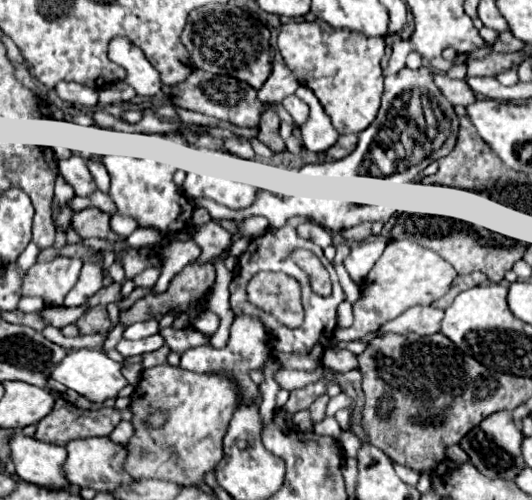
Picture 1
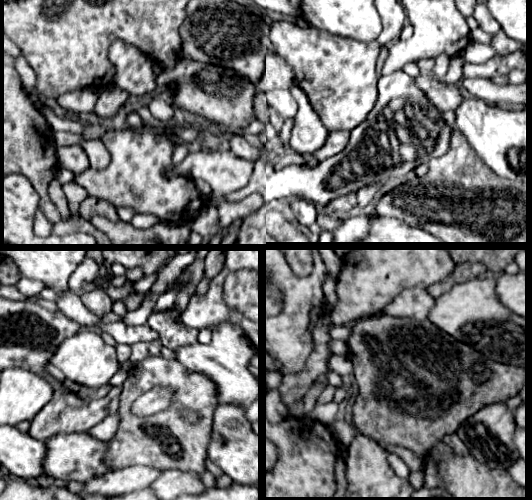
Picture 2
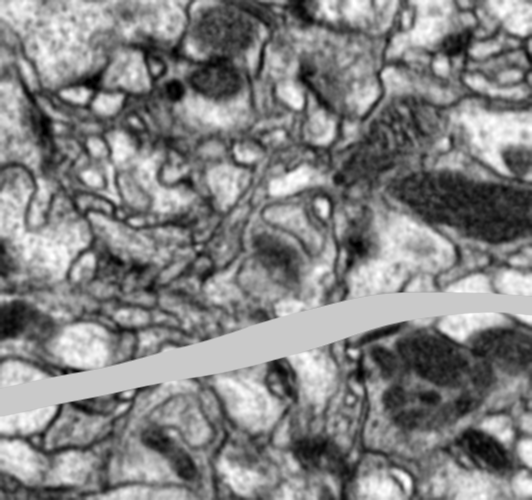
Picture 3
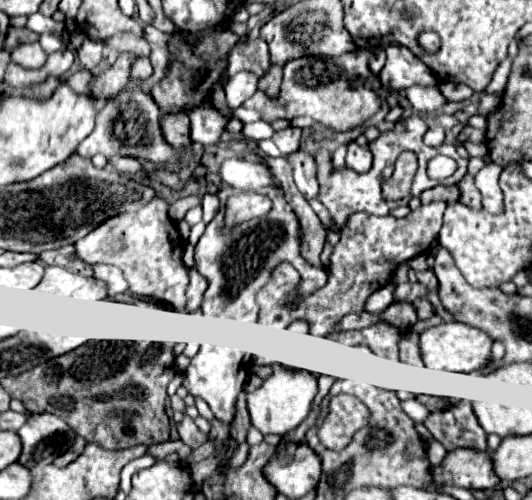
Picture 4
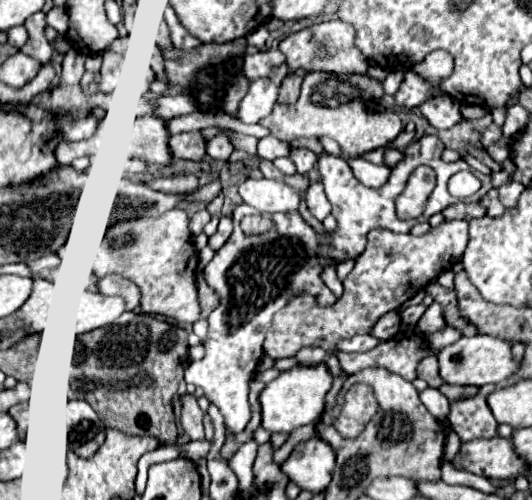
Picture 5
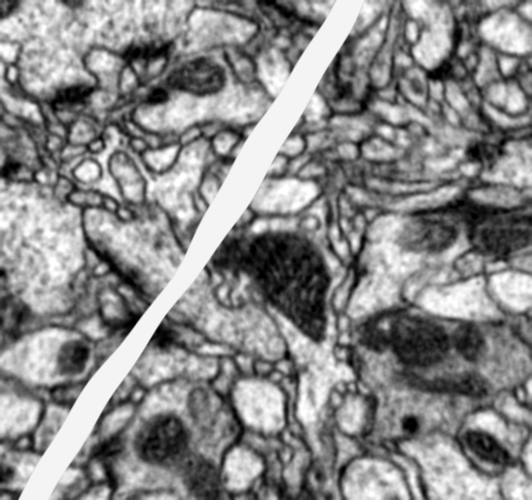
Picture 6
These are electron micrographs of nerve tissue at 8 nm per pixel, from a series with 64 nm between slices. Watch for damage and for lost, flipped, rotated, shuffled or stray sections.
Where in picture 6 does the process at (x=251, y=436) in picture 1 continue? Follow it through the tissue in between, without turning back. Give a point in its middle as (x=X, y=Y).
(x=239, y=467)

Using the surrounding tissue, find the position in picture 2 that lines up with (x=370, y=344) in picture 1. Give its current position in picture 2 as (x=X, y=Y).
(x=362, y=330)

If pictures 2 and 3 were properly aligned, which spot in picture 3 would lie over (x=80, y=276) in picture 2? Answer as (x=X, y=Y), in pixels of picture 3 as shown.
(x=82, y=264)

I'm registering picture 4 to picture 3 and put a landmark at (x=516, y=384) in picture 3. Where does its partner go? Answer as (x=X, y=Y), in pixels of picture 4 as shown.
(x=14, y=388)

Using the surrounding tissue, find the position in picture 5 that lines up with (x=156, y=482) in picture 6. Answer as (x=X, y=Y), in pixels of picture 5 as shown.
(x=402, y=467)

